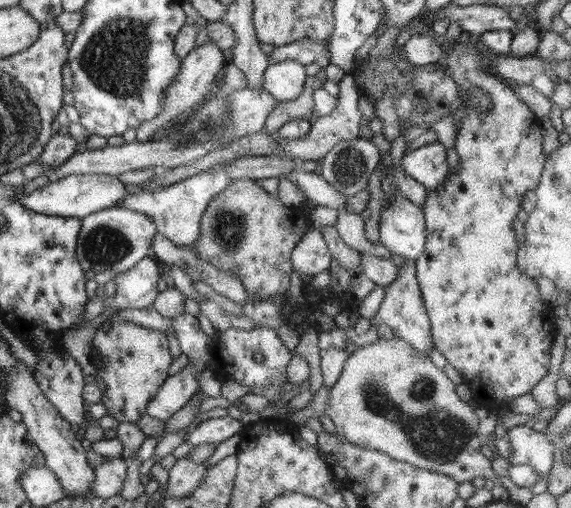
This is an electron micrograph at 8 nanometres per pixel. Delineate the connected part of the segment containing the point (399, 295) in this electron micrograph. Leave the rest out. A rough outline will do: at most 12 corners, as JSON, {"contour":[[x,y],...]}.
{"contour":[[405,260],[377,312],[395,337],[434,347],[416,265]]}

